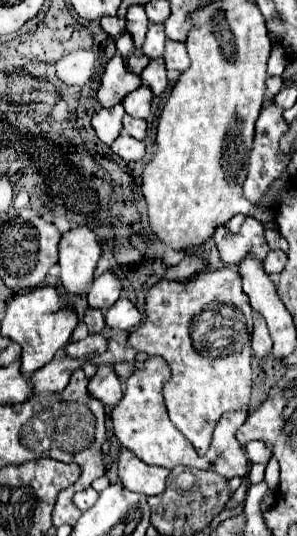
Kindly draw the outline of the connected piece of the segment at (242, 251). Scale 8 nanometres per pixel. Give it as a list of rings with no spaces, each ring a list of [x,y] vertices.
[[[253,217],[245,219],[245,223],[237,235],[229,233],[221,225],[215,231],[213,241],[219,249],[223,263],[227,263],[227,265],[237,265],[239,259],[243,259],[243,255],[247,255],[247,253],[253,253],[259,259],[265,259],[265,255],[269,253],[269,251],[265,251],[265,243],[263,243],[263,225]]]

